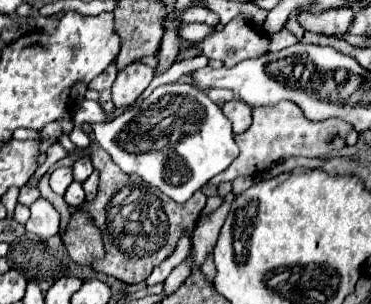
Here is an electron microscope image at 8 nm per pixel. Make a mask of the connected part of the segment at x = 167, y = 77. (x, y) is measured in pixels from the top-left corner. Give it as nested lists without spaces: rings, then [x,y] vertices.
[[[196,57],[175,62],[167,72],[165,72],[160,76],[155,76],[151,81],[151,84],[146,88],[145,92],[141,94],[141,96],[137,99],[137,102],[135,102],[133,106],[137,106],[137,104],[141,104],[141,102],[145,98],[149,97],[150,94],[153,92],[153,90],[158,86],[175,83],[179,80],[179,78],[183,74],[187,74],[197,69],[206,67],[209,63],[208,58],[207,59],[195,59],[195,58]]]

